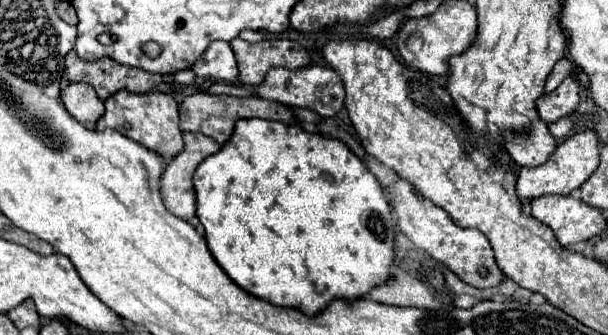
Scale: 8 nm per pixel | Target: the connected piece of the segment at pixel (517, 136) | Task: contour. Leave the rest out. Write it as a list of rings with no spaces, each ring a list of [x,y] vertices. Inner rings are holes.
[[[541,119],[531,121],[525,133],[503,133],[505,149],[521,167],[537,167],[555,151],[555,139]]]

